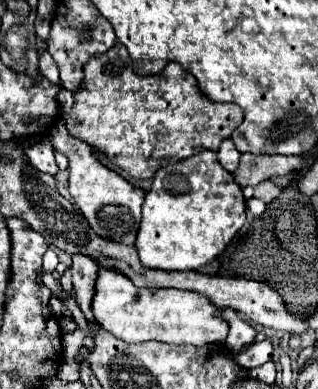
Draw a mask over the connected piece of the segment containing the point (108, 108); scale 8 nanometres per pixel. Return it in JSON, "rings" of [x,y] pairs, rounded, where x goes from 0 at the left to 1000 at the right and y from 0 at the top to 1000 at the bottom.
{"rings":[[[365,108],[340,134],[283,149],[283,159],[264,170],[264,211],[233,237],[233,272],[220,293],[195,298],[214,339],[233,355],[296,375],[308,391],[340,401],[358,427],[384,432],[428,463],[478,458],[497,432],[553,411],[579,411],[616,396],[629,380],[686,386],[698,360],[723,355],[723,344],[761,319],[761,303],[767,293],[748,272],[679,267],[654,257],[635,231],[623,231],[616,201],[560,170],[560,159],[528,159],[522,175],[484,195],[421,190],[396,118],[377,108]]]}

